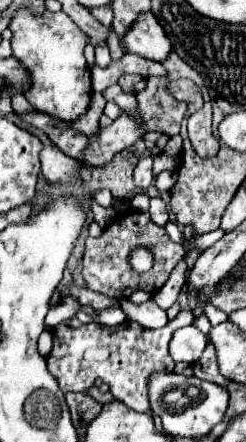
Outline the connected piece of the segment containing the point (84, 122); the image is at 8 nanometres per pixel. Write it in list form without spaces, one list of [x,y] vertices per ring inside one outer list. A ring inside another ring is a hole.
[[[92,93],[92,103],[90,103],[88,111],[80,119],[76,119],[72,125],[88,137],[90,133],[94,133],[94,129],[98,129],[98,119],[104,111],[104,105],[106,105],[104,95],[102,93]]]

